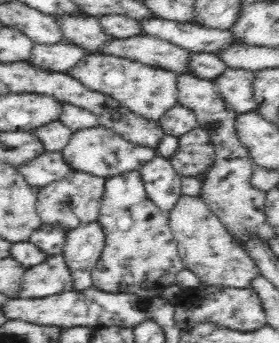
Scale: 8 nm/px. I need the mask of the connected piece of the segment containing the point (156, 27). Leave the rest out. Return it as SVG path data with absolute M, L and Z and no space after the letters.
M153 16L138 21L141 34L173 43L190 53L213 53L236 42L231 31L208 29L190 22Z

